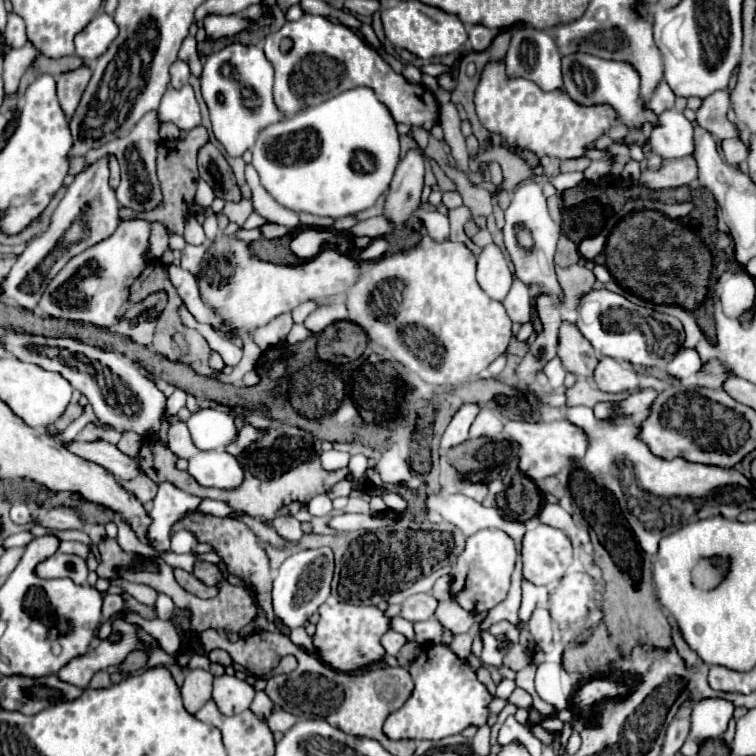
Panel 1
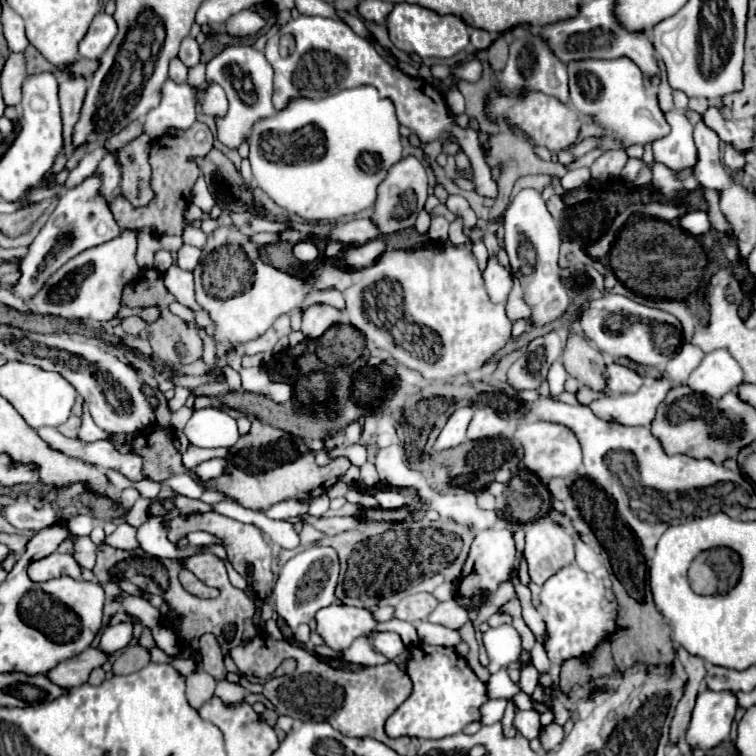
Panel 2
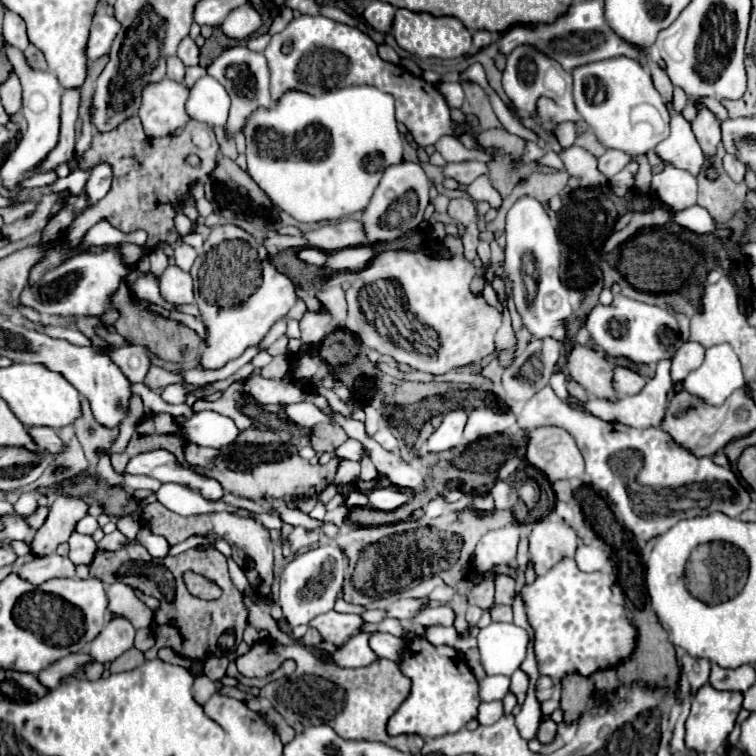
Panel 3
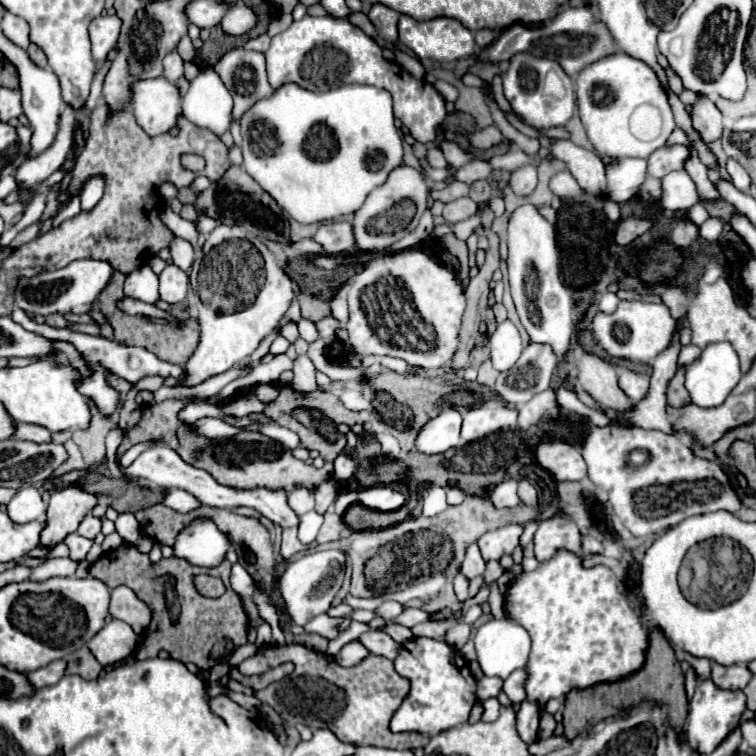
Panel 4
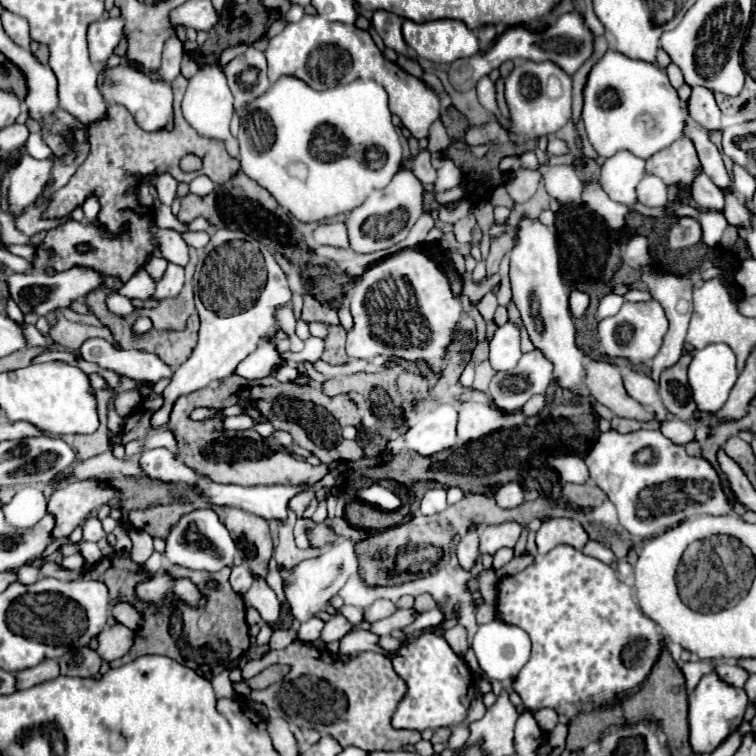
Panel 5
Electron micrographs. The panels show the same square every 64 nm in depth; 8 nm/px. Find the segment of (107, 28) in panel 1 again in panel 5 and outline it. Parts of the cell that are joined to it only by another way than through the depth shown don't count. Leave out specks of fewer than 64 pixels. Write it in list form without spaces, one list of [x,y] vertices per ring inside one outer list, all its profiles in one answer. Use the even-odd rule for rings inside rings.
[[[106,18],[92,22],[88,28],[90,60],[94,64],[106,62],[114,54],[114,48],[118,46],[122,34],[124,34],[124,18]]]

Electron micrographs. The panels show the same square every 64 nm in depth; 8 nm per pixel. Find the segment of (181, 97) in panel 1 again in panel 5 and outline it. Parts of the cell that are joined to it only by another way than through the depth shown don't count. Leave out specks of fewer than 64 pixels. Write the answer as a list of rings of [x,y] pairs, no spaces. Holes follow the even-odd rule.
[[[102,64],[100,70],[104,72],[102,94],[104,94],[104,98],[108,102],[124,106],[132,114],[132,118],[136,120],[136,124],[142,130],[156,132],[156,130],[162,130],[166,126],[166,122],[172,116],[172,88],[170,88],[170,84],[154,82],[146,74],[140,74],[140,72],[136,72],[136,70],[128,68],[128,66],[108,68],[106,64]]]

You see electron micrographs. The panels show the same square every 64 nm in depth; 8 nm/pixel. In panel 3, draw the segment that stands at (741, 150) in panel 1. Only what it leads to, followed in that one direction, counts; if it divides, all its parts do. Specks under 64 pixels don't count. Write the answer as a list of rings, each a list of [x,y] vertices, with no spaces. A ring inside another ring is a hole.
[[[726,154],[726,156],[724,156],[724,170],[728,172],[728,176],[730,176],[736,184],[744,182],[746,166],[744,166],[740,160],[736,160],[736,156],[732,156],[732,154]]]

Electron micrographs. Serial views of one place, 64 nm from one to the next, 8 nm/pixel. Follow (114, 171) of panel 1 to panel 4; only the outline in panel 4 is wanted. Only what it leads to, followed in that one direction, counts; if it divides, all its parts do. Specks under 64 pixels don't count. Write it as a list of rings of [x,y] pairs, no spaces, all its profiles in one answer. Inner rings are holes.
[[[102,176],[90,178],[90,180],[86,182],[86,186],[84,186],[84,190],[82,190],[82,196],[80,196],[80,200],[82,200],[82,210],[84,210],[84,212],[92,210],[92,208],[98,204],[98,200],[102,198],[102,192],[104,192],[104,178],[102,178]]]

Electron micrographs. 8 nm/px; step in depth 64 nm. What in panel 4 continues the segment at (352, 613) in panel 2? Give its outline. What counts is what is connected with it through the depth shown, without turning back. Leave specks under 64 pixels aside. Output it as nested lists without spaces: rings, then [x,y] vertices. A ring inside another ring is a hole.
[[[320,614],[316,618],[312,618],[306,626],[304,626],[304,632],[306,634],[320,634],[328,640],[336,638],[342,630],[346,630],[350,624],[350,618],[330,618],[326,614]]]

